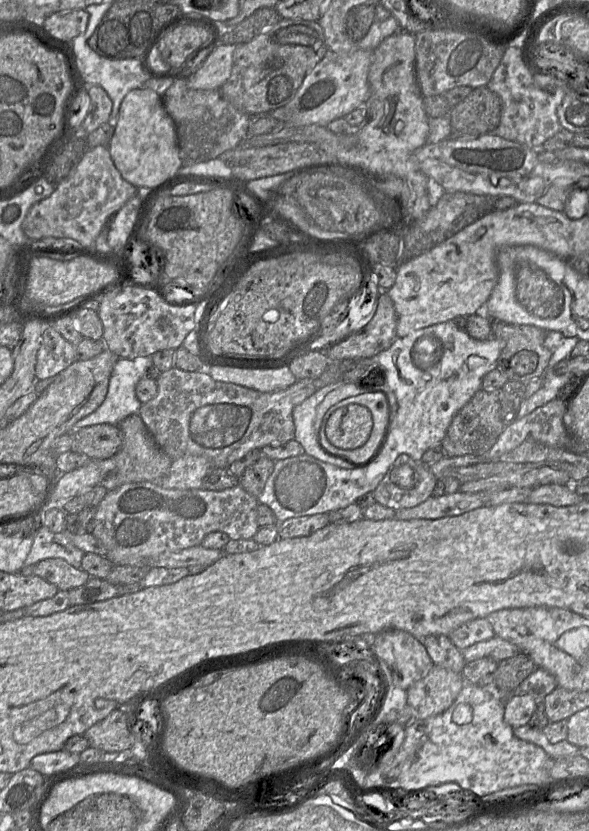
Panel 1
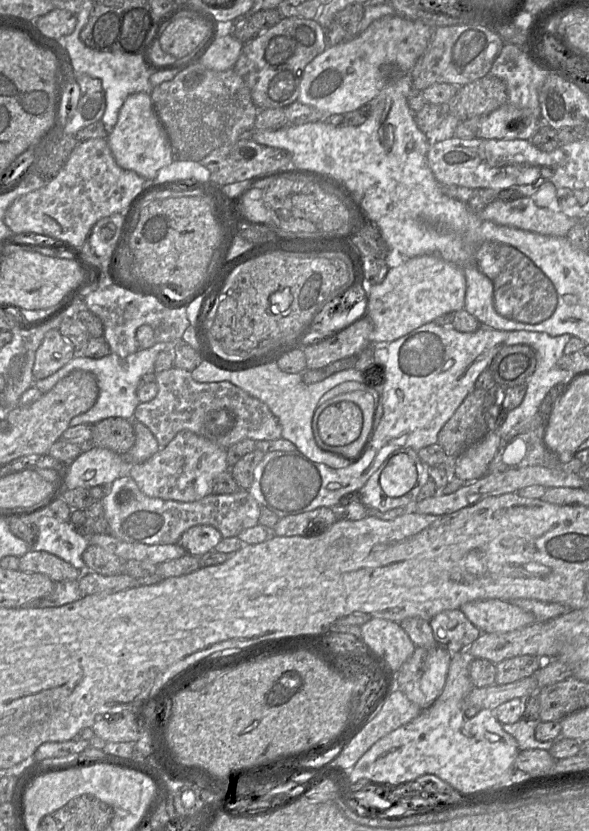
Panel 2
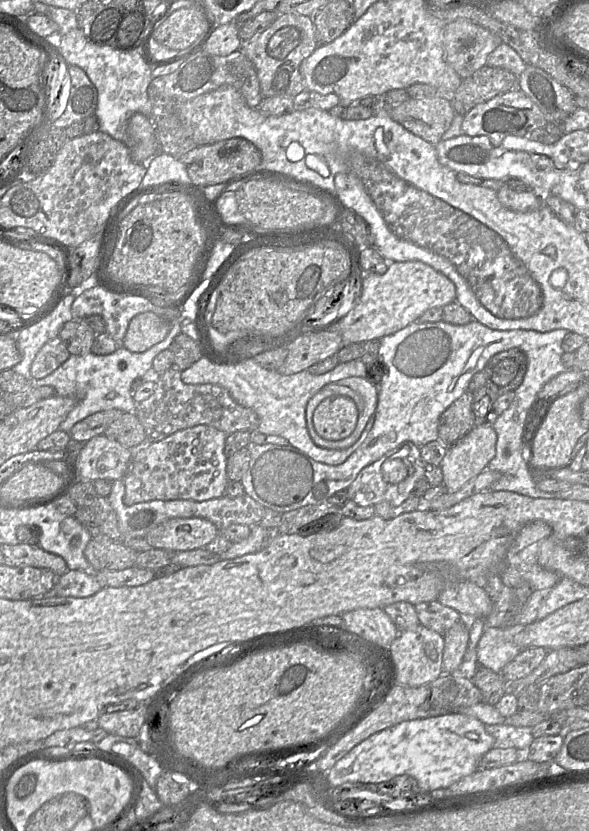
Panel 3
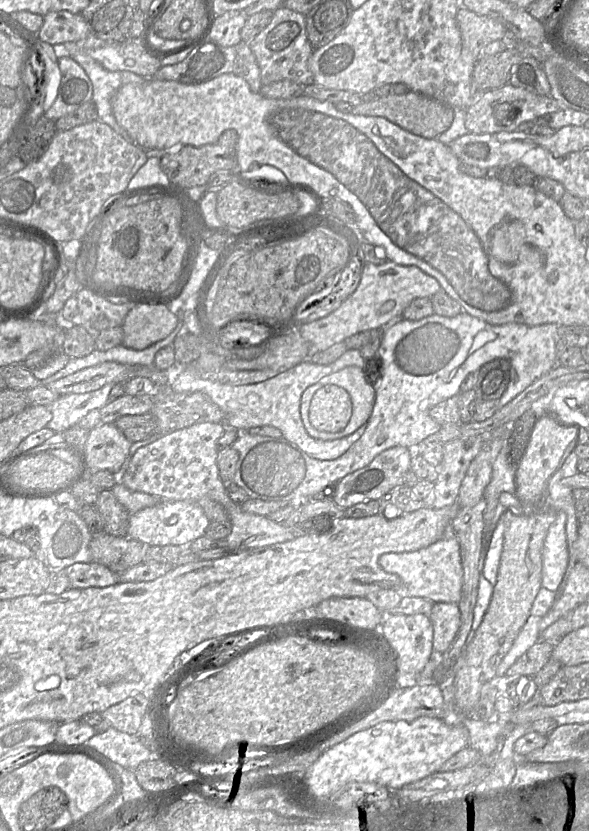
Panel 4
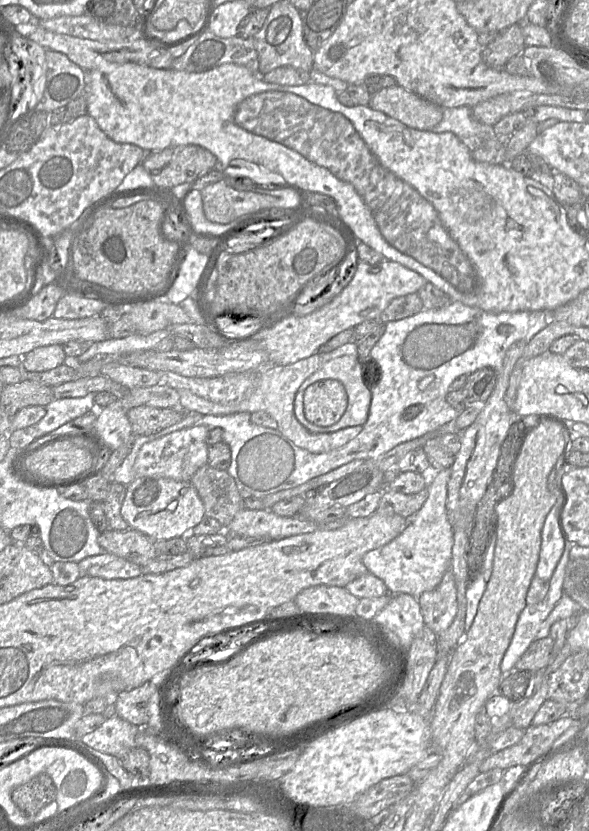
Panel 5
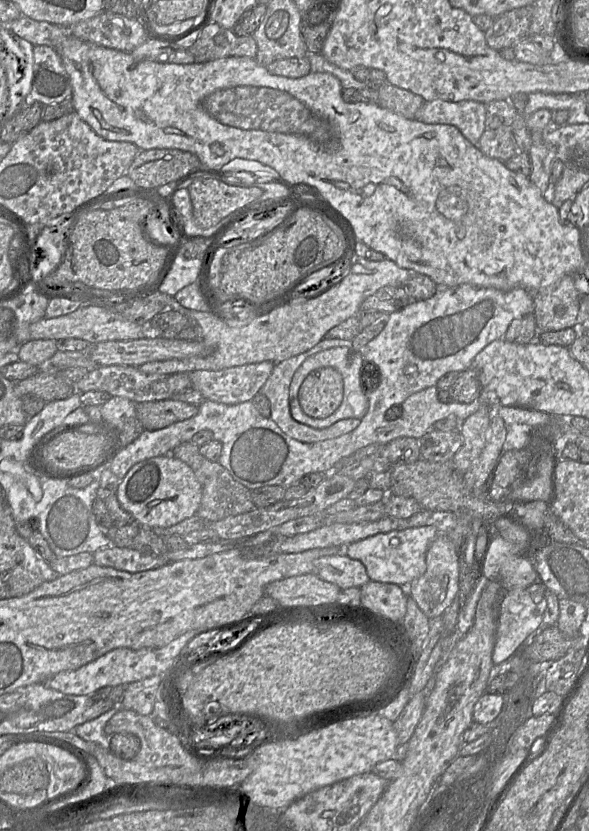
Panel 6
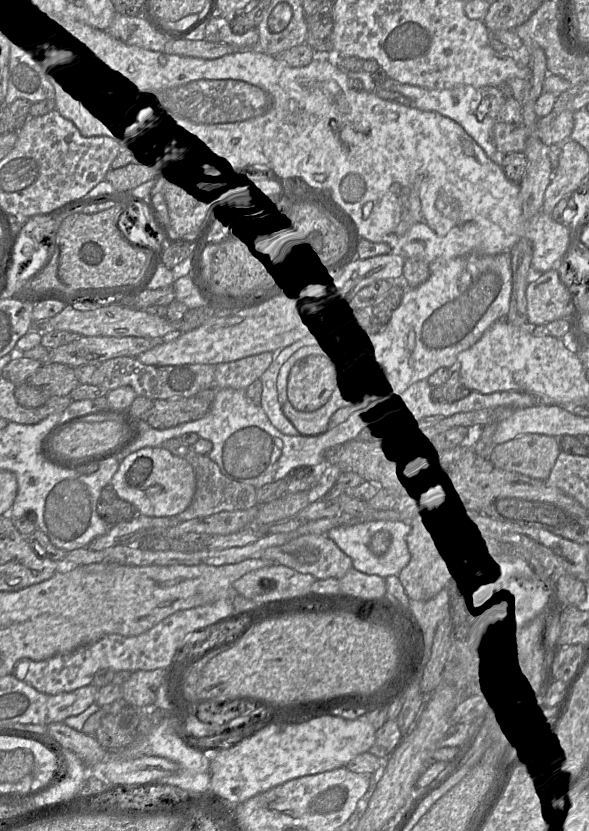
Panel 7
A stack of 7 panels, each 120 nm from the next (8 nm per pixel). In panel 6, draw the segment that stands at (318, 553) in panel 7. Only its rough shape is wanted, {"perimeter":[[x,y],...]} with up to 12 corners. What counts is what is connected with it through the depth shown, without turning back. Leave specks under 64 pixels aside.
{"perimeter":[[345,554],[321,557],[314,573],[340,589],[370,581],[365,566]]}

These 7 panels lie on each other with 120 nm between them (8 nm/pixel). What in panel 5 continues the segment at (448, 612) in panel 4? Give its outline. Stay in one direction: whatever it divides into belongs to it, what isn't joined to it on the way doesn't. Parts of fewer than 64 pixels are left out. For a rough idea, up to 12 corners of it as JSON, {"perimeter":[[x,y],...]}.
{"perimeter":[[448,569],[439,585],[417,597],[425,625],[446,630],[457,613]]}

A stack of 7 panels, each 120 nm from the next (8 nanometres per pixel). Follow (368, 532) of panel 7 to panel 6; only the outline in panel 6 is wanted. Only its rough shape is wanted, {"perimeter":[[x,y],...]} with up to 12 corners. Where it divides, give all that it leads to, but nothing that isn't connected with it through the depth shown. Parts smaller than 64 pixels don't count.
{"perimeter":[[435,526],[377,533],[345,555],[370,580],[406,587],[426,571]]}

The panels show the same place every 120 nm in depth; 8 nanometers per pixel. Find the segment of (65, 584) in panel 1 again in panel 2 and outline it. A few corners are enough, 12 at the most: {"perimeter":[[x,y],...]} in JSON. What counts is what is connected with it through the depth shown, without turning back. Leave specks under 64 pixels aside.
{"perimeter":[[28,551],[19,570],[55,583],[78,581],[82,572],[44,551]]}

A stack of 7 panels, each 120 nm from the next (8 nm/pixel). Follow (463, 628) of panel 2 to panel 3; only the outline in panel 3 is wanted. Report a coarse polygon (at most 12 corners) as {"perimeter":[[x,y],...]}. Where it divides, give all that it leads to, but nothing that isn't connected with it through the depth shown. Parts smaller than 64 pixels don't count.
{"perimeter":[[437,600],[414,605],[420,625],[443,635],[468,619]]}

